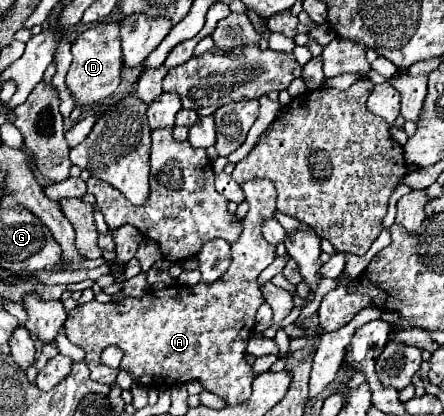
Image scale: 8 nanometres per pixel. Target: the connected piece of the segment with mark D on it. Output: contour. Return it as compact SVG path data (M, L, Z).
M116 22L98 24L96 28L84 30L72 42L72 64L66 74L66 88L70 90L74 102L78 106L96 104L110 94L120 84L120 70L122 70L122 48L120 48L120 26Z

